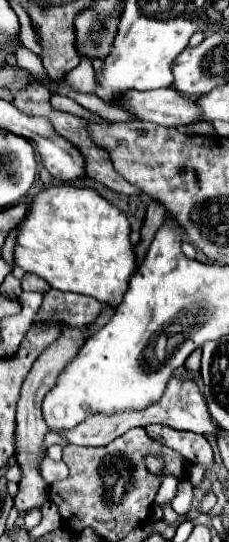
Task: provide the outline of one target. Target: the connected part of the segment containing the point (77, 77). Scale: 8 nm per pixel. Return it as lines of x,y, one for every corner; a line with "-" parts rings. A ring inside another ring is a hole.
82,59
82,63
74,71
70,71
62,83
70,85
72,89
82,91
82,93
94,93
96,81
94,81
94,69
92,69
90,61

